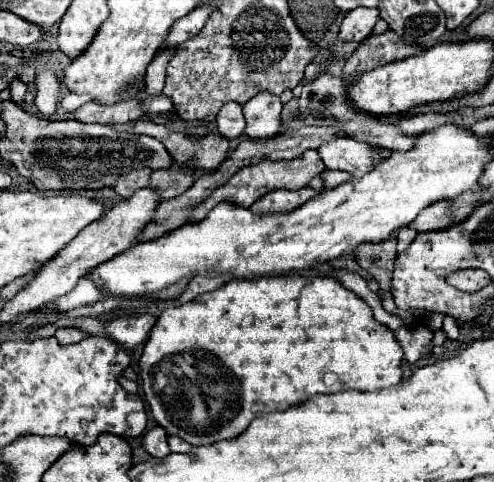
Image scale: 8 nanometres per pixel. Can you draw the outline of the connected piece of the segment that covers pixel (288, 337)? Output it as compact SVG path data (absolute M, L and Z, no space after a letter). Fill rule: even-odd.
M293 274L263 276L263 278L253 278L253 280L235 278L235 280L223 284L221 288L217 288L213 292L197 296L195 300L191 300L187 304L167 308L159 316L157 324L153 326L153 330L149 334L149 340L145 344L145 350L143 350L143 356L141 356L141 362L139 362L139 374L143 378L145 398L151 406L151 414L157 420L157 424L161 428L165 428L169 434L183 438L191 446L211 446L211 444L215 444L223 438L237 438L241 432L247 430L251 420L255 420L263 414L287 410L289 406L295 406L301 400L307 400L307 396L315 396L318 393L330 394L348 388L369 390L369 392L381 390L381 388L391 388L391 386L399 384L401 378L403 378L401 360L403 360L403 348L395 340L395 334L391 330L387 330L387 326L379 324L373 318L371 308L361 298L355 298L353 292L345 290L337 280L333 280L331 277L305 277ZM307 284L311 284L311 296L305 296L305 294L309 294L309 292L303 290Z

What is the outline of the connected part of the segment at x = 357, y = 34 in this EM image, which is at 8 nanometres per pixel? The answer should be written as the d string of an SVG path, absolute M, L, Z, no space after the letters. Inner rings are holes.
M355 8L347 12L339 26L339 40L341 42L363 42L365 38L369 38L377 20L379 20L377 8Z

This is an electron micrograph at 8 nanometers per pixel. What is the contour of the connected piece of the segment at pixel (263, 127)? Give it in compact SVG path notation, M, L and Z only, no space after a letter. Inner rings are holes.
M257 94L255 98L251 98L251 102L243 104L243 116L245 116L245 134L249 138L273 138L281 132L281 100L279 96L273 96L273 94Z

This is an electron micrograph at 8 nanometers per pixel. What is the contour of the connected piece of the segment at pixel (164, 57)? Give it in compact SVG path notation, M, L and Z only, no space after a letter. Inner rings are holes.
M173 50L159 54L147 68L147 78L145 78L145 92L149 96L159 96L163 92L163 82L165 82L165 62L173 56Z

